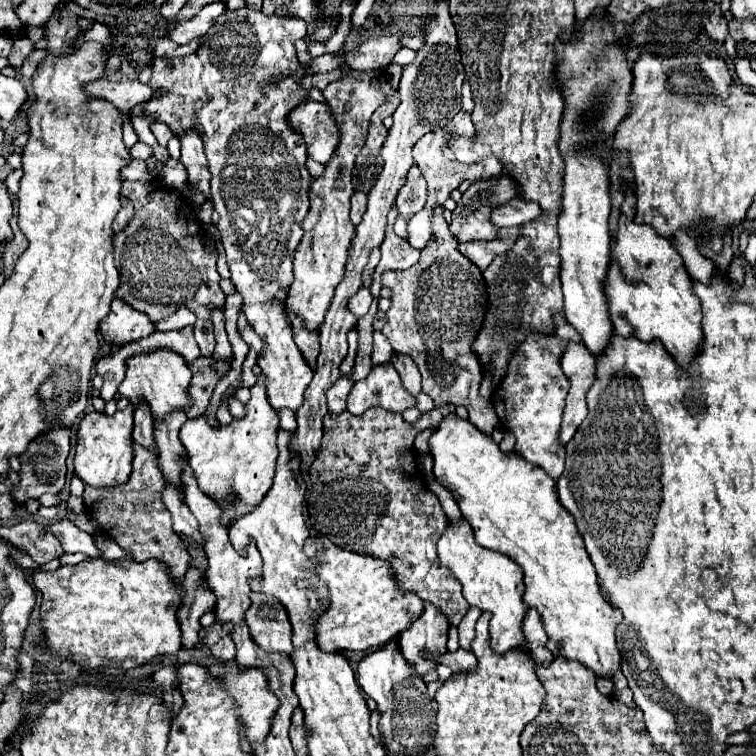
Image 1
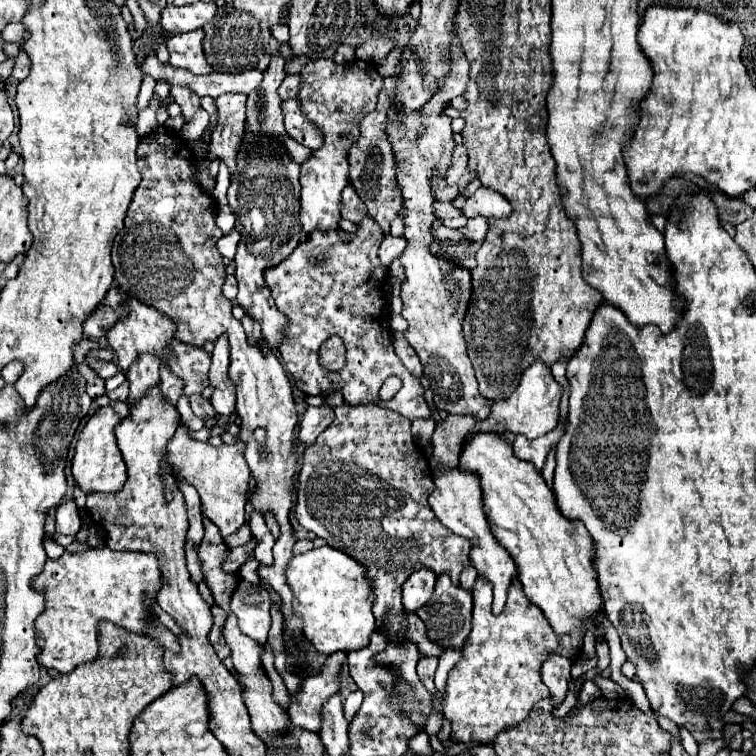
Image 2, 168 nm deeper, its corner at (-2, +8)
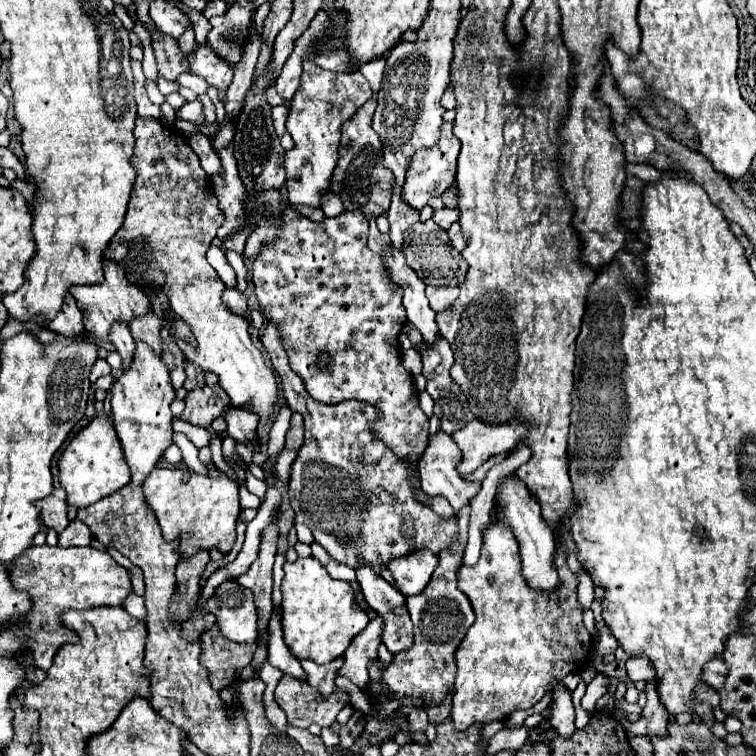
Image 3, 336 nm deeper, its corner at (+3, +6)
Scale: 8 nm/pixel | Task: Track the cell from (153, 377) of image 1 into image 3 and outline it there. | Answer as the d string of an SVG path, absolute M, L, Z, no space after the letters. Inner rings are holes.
M108 263L104 267L104 281L98 285L82 285L72 287L70 293L76 297L80 311L84 311L84 327L88 335L96 341L104 341L104 337L110 337L110 329L114 323L130 323L134 317L150 315L150 299L126 279L124 269L120 269L116 263Z

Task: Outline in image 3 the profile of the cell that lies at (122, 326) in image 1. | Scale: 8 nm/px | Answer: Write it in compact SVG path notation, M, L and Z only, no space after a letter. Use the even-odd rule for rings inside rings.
M66 295L62 311L52 319L52 323L48 327L52 331L58 331L64 337L78 337L78 335L86 333L84 323L82 323L82 313L72 295Z

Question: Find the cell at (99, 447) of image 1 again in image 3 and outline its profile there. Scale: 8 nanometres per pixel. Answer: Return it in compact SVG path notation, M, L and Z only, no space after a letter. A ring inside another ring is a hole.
M110 415L94 417L70 441L70 445L66 447L66 451L62 453L62 457L58 461L58 469L60 469L60 483L68 493L66 501L68 501L68 505L74 505L78 509L88 507L110 493L116 493L130 481L130 469L122 457L120 441L116 437Z

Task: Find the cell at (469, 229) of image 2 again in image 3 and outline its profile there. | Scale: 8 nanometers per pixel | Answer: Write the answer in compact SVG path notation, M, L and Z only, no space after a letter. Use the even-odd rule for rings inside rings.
M454 223L454 225L448 229L448 237L450 237L452 245L454 245L458 251L462 251L462 249L466 247L466 237L464 237L464 233L462 233L462 229L460 229L460 223Z

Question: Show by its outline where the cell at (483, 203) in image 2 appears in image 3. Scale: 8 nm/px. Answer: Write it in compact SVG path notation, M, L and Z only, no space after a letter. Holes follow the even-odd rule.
M444 207L444 209L436 211L432 219L434 219L442 229L448 229L454 221L460 219L460 209L448 209L448 207Z

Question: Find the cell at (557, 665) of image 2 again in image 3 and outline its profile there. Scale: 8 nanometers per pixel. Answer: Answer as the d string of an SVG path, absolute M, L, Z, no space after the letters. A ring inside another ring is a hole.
M554 683L550 689L550 709L552 717L550 723L562 737L570 737L576 731L574 725L574 707L572 707L572 691L566 689L562 683Z

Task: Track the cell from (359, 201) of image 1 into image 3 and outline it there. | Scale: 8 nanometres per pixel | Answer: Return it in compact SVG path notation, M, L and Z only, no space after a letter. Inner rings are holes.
M328 191L322 199L322 211L326 217L338 217L340 213L344 213L344 203L340 201L340 197L336 197L336 193Z

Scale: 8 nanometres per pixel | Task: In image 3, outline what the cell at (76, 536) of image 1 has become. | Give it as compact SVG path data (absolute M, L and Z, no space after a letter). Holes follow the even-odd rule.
M54 479L54 493L42 501L36 503L40 507L40 517L42 517L42 523L48 527L48 529L54 529L58 535L68 527L68 517L66 517L66 493L64 489L60 487L58 479Z

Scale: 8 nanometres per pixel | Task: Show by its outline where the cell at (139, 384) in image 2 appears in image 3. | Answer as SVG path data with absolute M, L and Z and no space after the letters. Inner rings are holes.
M118 323L114 329L112 329L112 335L110 335L116 351L120 353L122 357L122 369L128 371L130 365L132 365L132 359L134 359L134 353L136 353L136 343L130 335L130 329L124 325L124 323Z

